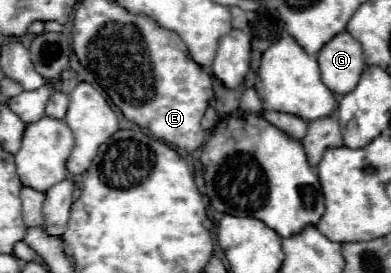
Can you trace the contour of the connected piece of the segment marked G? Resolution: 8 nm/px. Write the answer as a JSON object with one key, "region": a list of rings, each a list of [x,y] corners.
{"region":[[[341,32],[331,38],[319,52],[319,70],[323,84],[343,96],[357,86],[361,72],[365,70],[363,50],[349,32]]]}

